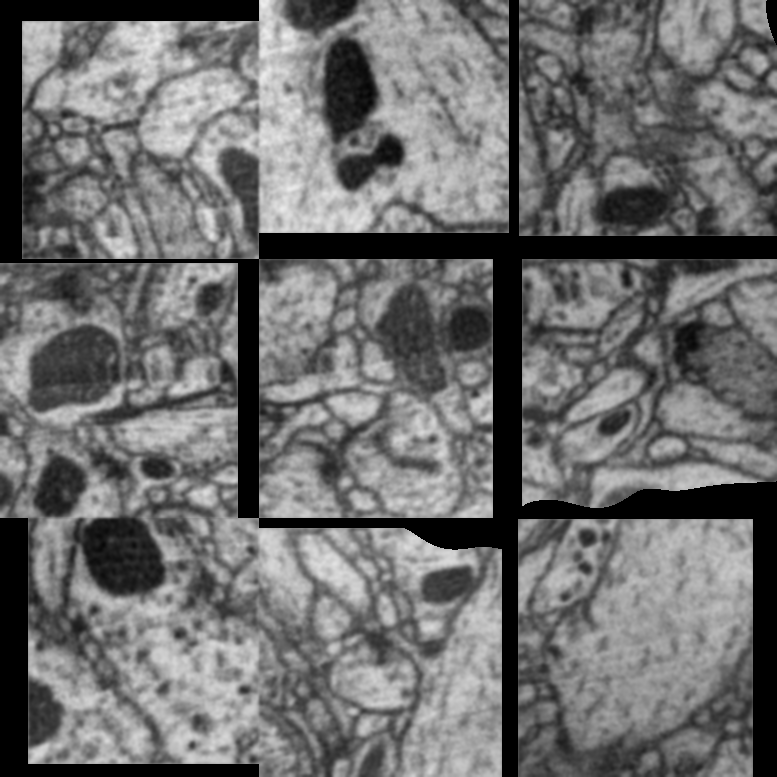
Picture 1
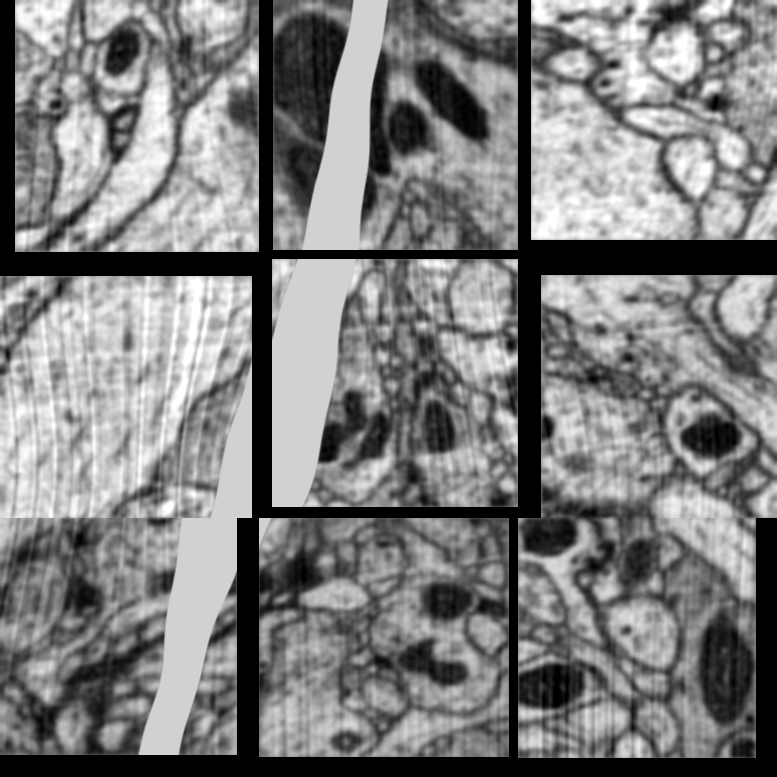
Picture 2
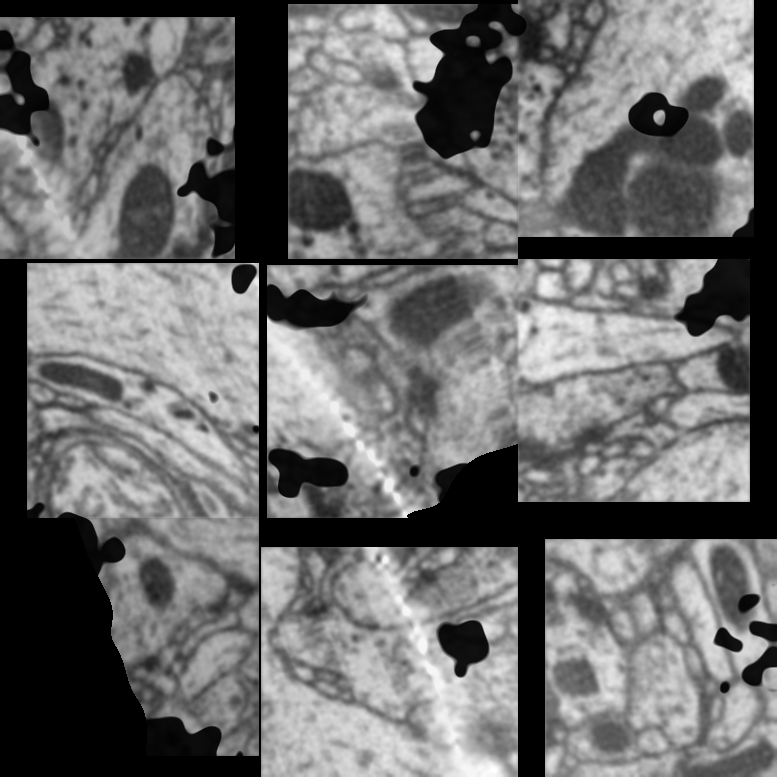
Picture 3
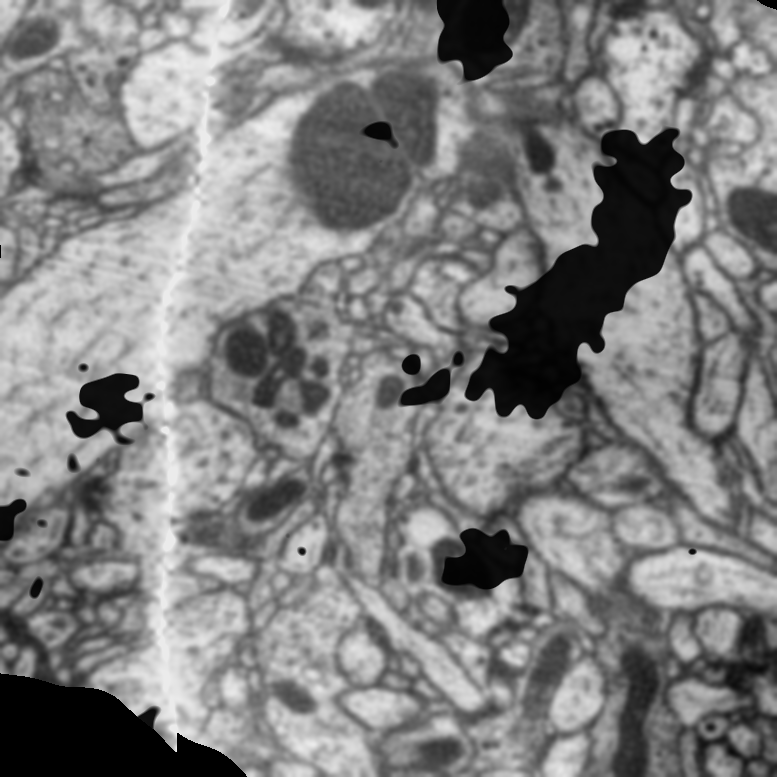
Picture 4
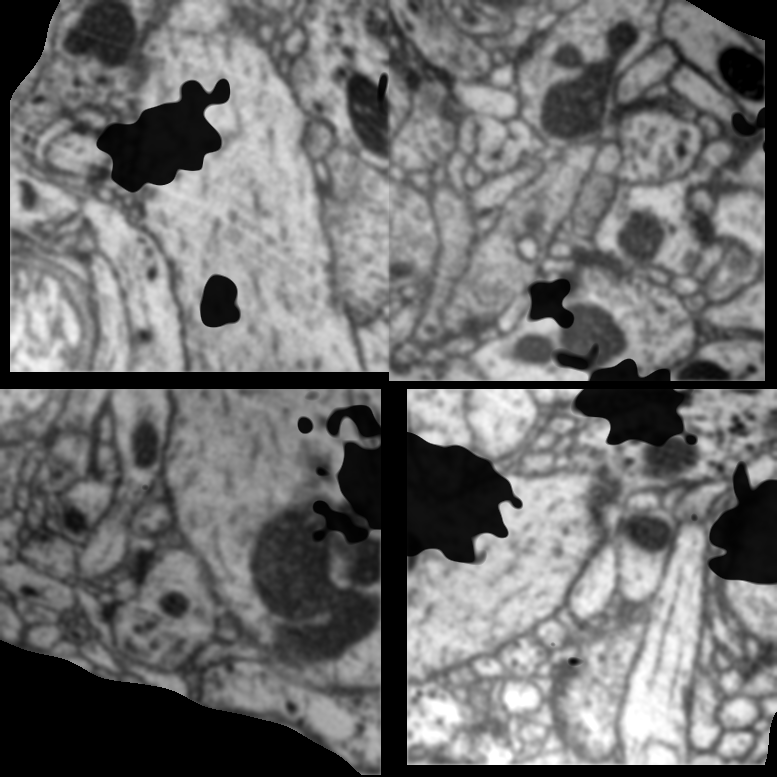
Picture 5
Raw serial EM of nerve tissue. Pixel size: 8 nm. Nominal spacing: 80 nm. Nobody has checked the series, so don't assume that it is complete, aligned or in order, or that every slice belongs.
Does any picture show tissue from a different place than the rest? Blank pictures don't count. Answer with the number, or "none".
none

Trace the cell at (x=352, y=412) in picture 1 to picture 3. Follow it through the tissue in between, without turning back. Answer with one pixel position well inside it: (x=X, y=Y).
(x=427, y=52)

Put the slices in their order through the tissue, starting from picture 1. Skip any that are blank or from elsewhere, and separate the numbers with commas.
1, 3, 5, 2, 4

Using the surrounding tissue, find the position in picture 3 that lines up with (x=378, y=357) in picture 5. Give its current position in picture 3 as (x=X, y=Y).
(x=379, y=696)

